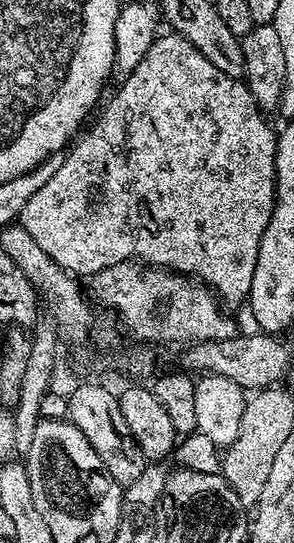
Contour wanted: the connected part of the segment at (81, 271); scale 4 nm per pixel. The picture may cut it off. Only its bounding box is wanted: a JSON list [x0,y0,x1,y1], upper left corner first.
[18,31,278,306]

